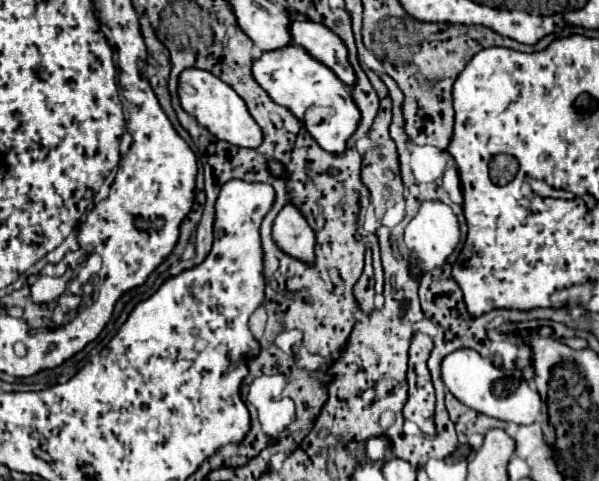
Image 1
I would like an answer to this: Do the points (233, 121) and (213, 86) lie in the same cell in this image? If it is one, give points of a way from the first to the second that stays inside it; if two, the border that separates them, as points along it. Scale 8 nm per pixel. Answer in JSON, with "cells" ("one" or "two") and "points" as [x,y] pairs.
{"cells":"one","points":[[232,123]]}

